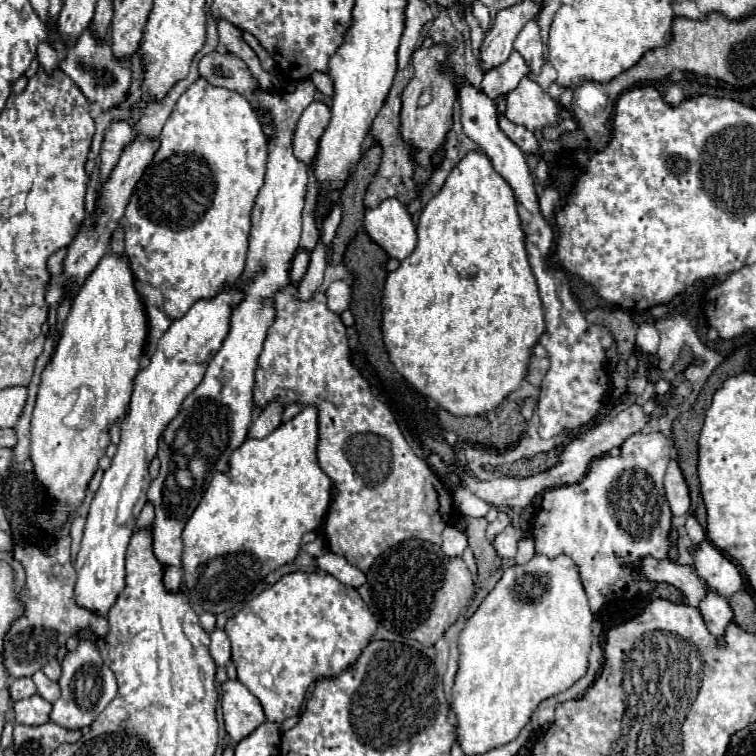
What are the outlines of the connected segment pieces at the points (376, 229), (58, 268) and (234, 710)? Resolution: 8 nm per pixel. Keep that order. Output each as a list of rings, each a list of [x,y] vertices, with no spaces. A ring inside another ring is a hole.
[[[386,199],[376,209],[368,209],[364,231],[392,259],[406,259],[416,249],[416,229],[406,207],[398,199]]]
[[[60,249],[60,251],[56,251],[56,253],[48,259],[48,273],[50,273],[54,279],[62,273],[62,261],[64,261],[64,257],[66,257],[66,249]]]
[[[238,679],[222,683],[222,713],[232,741],[242,741],[266,721],[260,701]]]

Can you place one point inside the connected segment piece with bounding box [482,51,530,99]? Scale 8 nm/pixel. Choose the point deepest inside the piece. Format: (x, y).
(500, 81)

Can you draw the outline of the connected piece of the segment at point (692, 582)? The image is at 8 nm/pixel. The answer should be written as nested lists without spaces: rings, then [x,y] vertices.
[[[650,555],[642,557],[636,565],[628,565],[632,571],[632,577],[636,581],[650,581],[650,583],[670,583],[678,587],[684,595],[688,605],[696,607],[698,601],[708,591],[708,585],[696,575],[692,567],[684,567],[678,563],[672,563],[670,559],[654,559]]]

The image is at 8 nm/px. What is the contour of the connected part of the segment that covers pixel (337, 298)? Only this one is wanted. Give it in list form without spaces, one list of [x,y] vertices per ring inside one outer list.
[[[334,281],[328,289],[328,309],[334,313],[344,313],[350,307],[352,289],[346,281]]]

